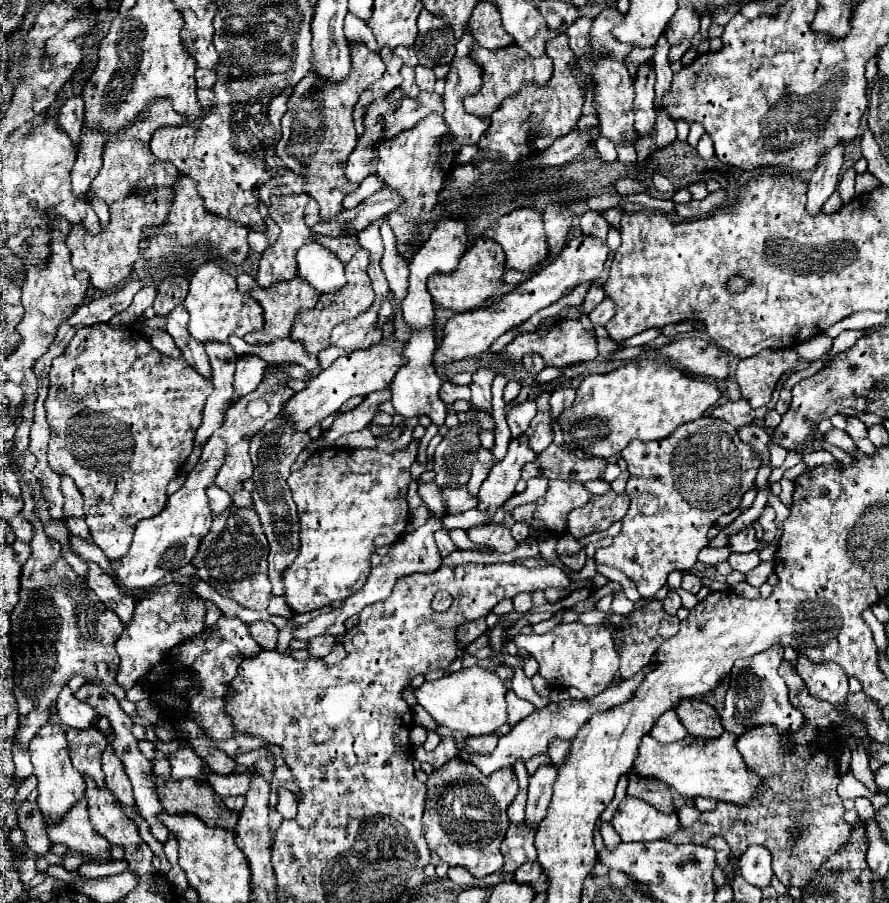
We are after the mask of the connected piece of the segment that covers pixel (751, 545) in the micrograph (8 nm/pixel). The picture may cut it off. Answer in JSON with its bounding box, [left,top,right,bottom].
[730,524,758,552]

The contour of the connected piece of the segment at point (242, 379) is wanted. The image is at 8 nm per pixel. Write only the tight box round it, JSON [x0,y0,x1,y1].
[234,358,266,396]

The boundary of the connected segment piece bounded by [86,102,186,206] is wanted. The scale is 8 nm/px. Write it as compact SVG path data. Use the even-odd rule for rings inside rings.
M158 102L154 104L148 112L140 114L134 122L128 124L126 132L116 138L116 140L108 140L104 146L104 164L100 174L94 178L92 186L90 186L90 194L88 194L88 202L92 202L94 198L106 202L108 206L112 206L114 202L132 196L134 192L140 194L154 194L160 186L170 188L174 192L174 184L180 176L180 172L176 170L176 166L172 166L170 162L162 162L158 158L152 156L150 152L150 138L152 132L160 130L160 128L170 128L170 126L182 126L182 122L186 122L184 116L180 116L178 112L174 112L174 108L170 106L170 102Z

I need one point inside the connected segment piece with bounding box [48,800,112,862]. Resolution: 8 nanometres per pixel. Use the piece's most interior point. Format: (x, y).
(76, 832)

